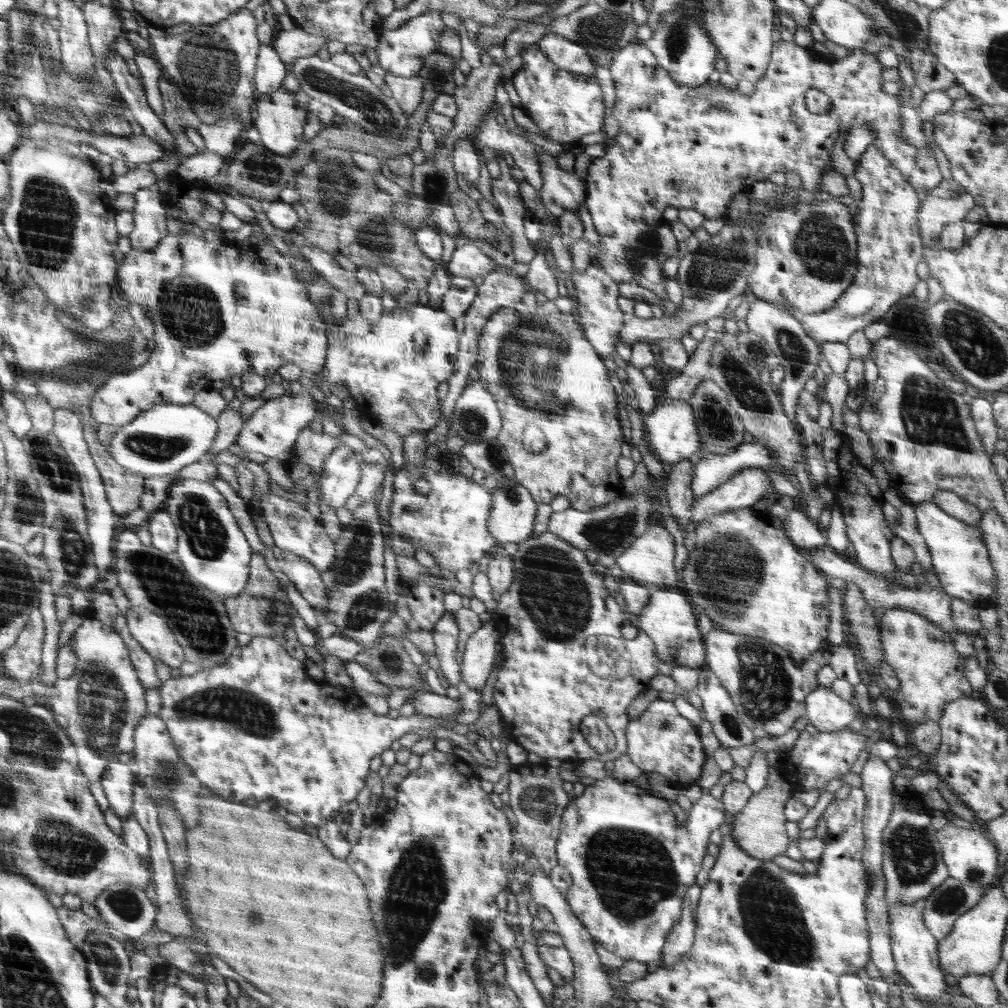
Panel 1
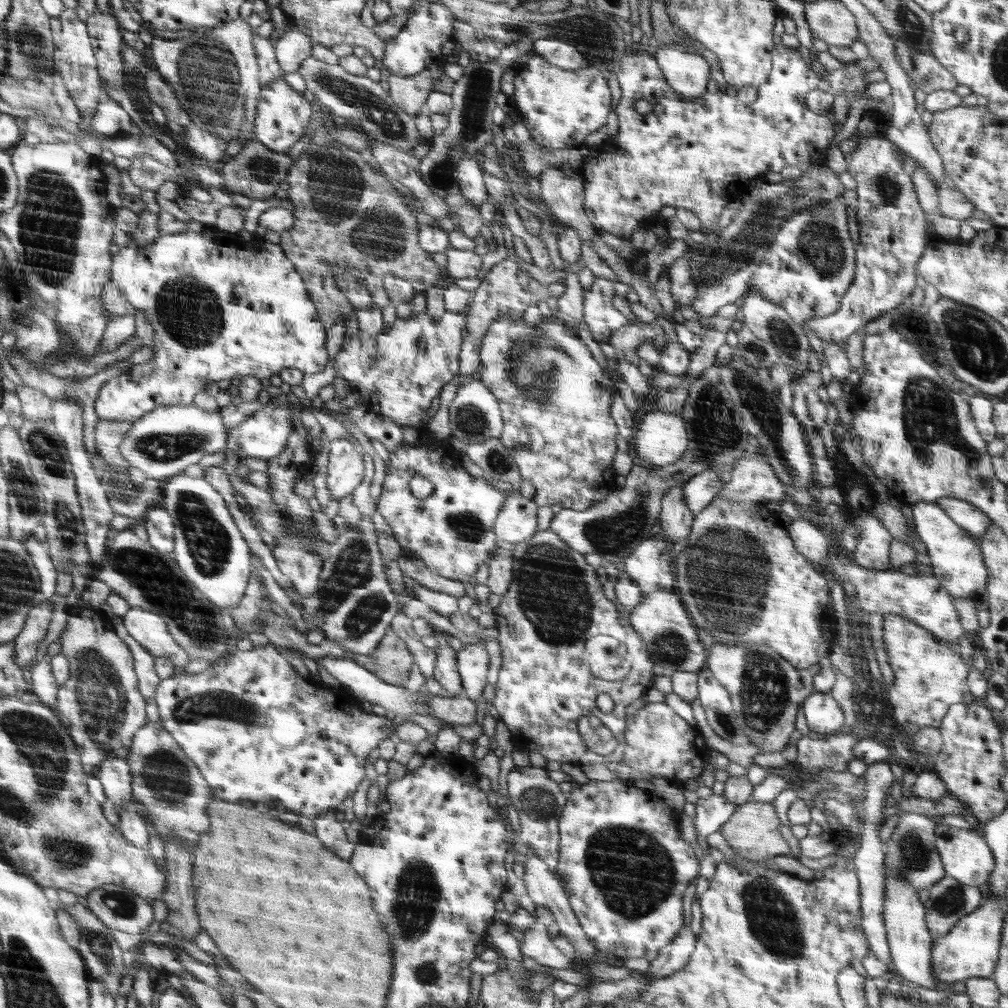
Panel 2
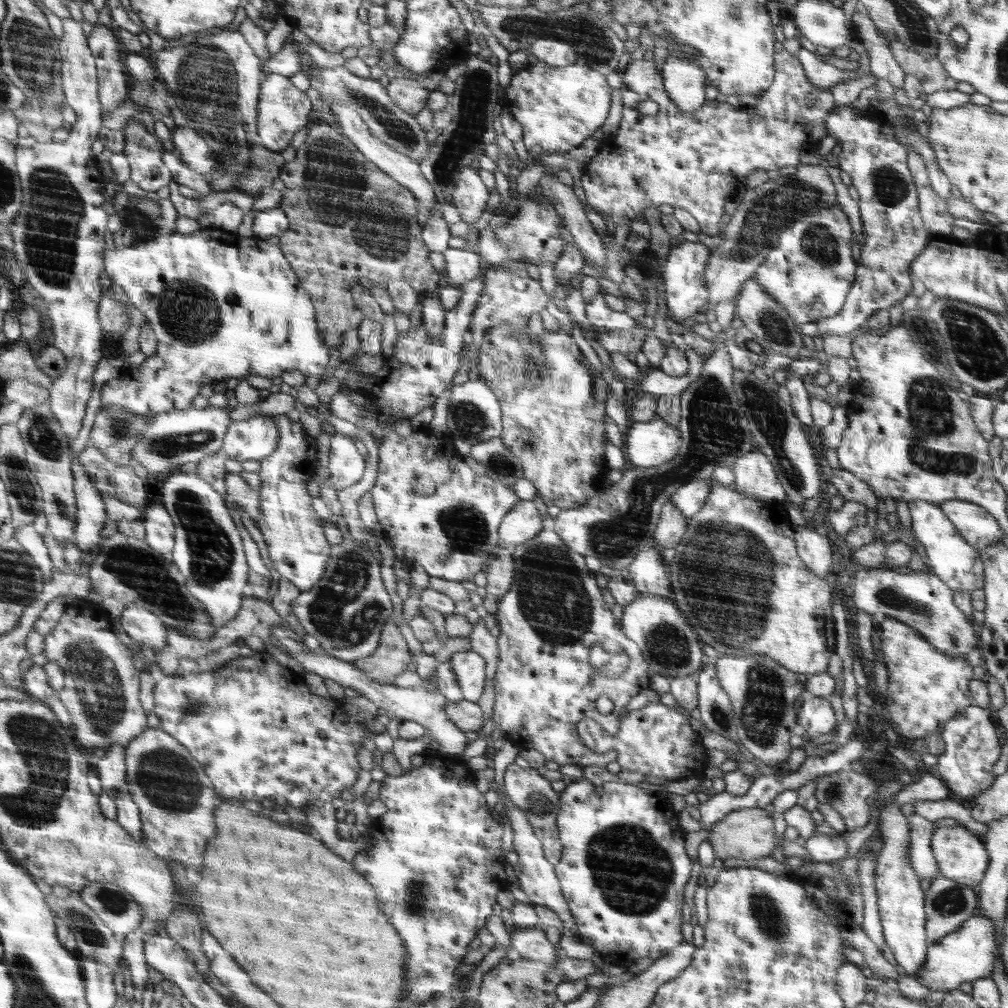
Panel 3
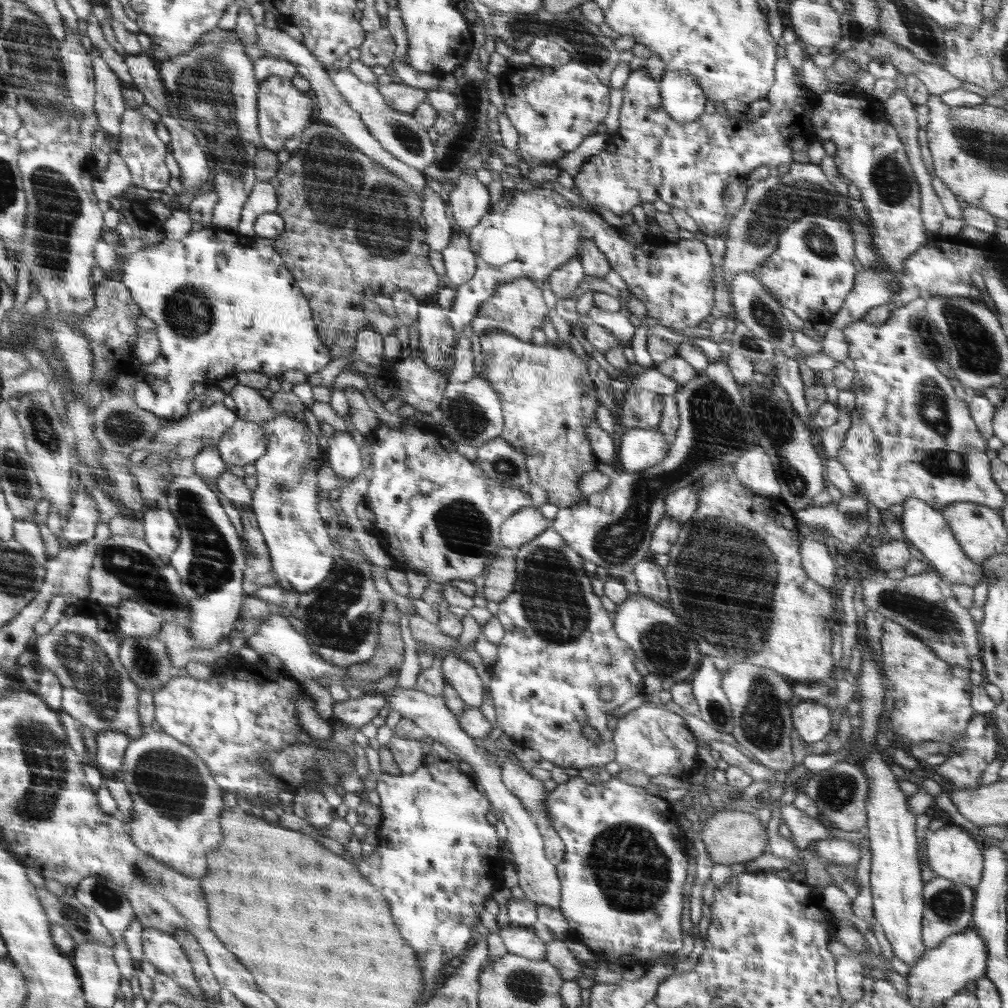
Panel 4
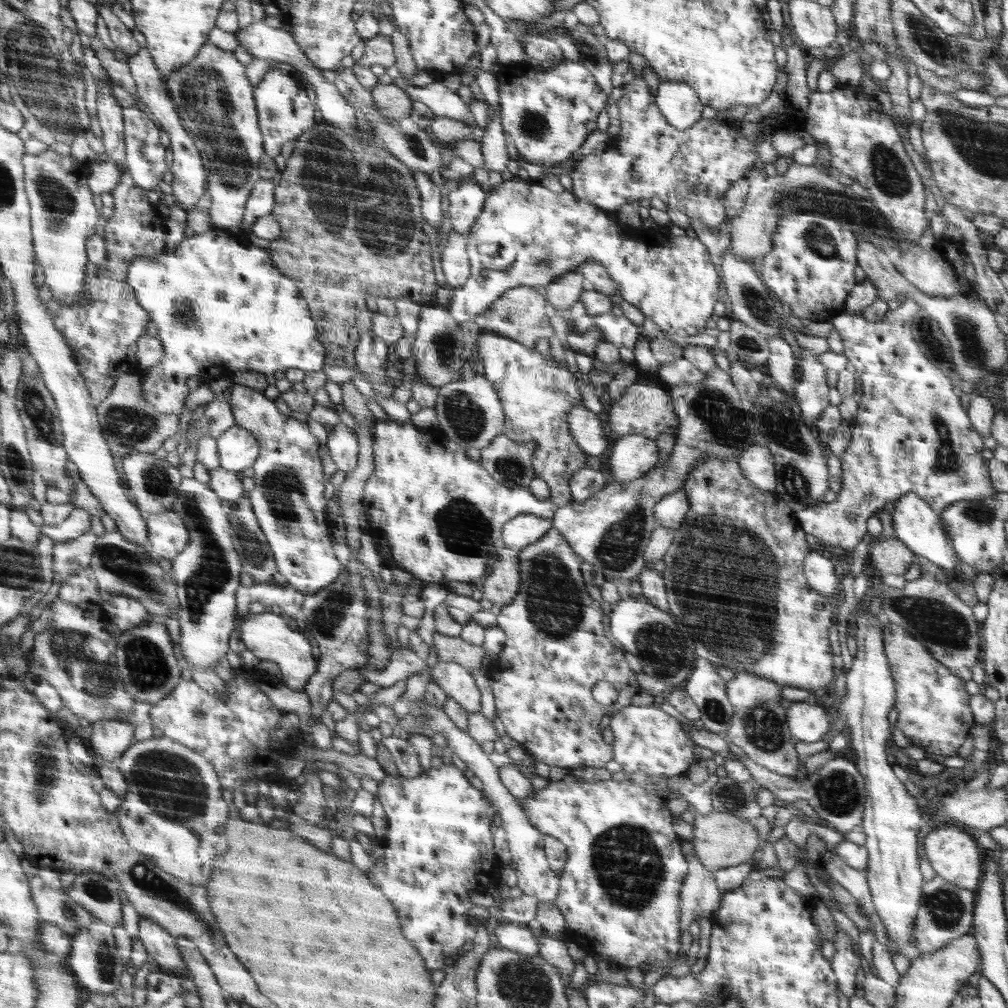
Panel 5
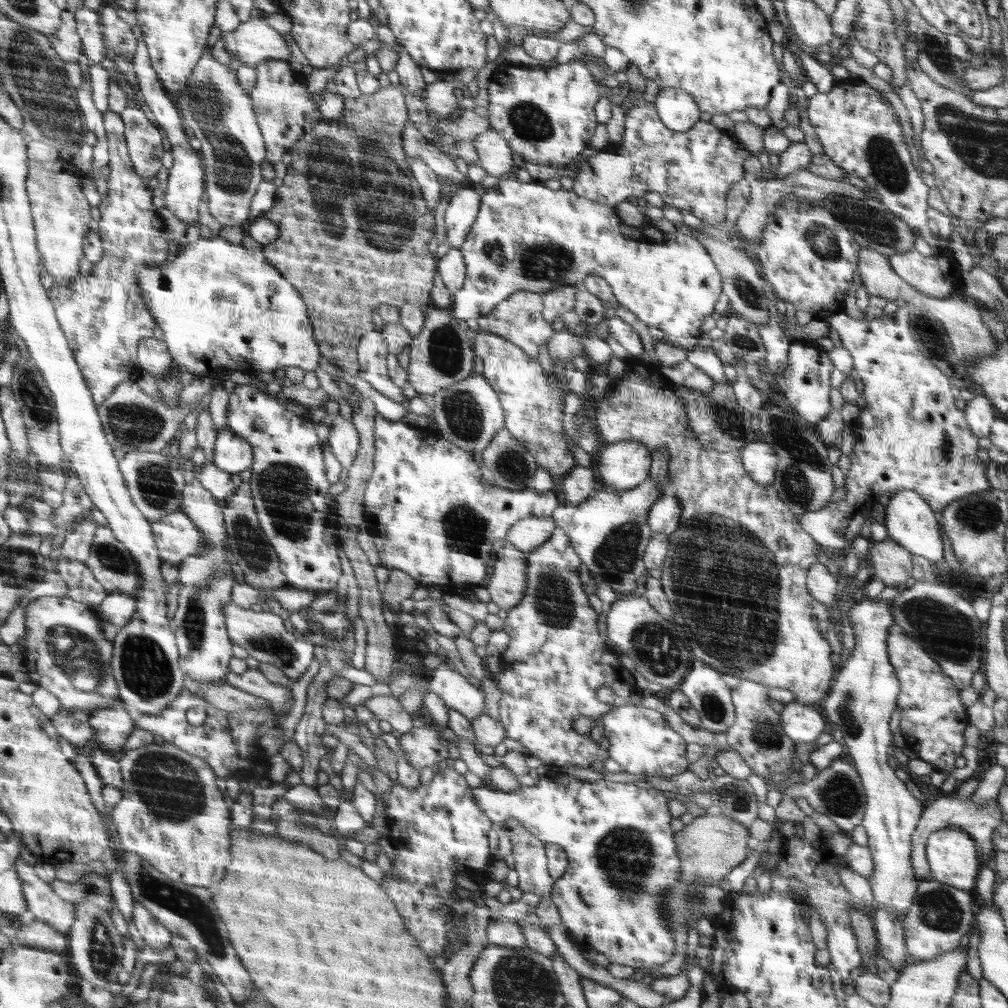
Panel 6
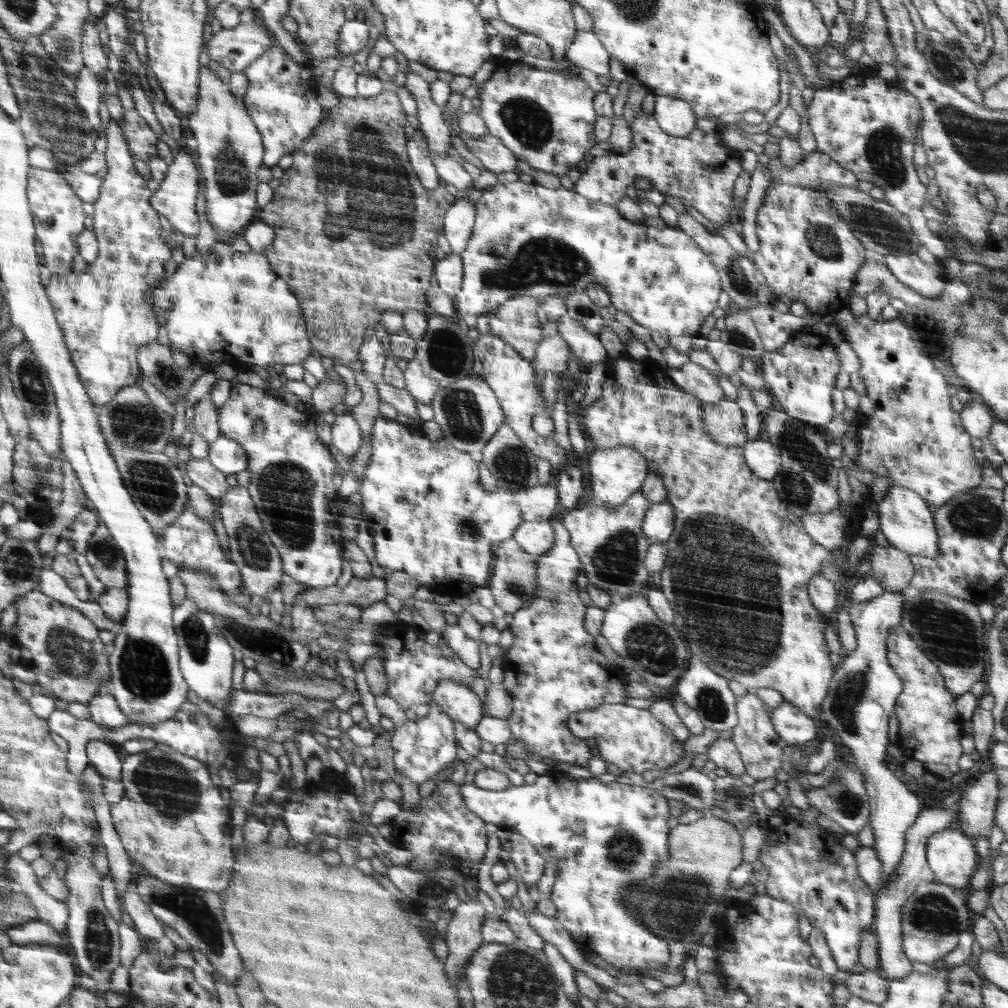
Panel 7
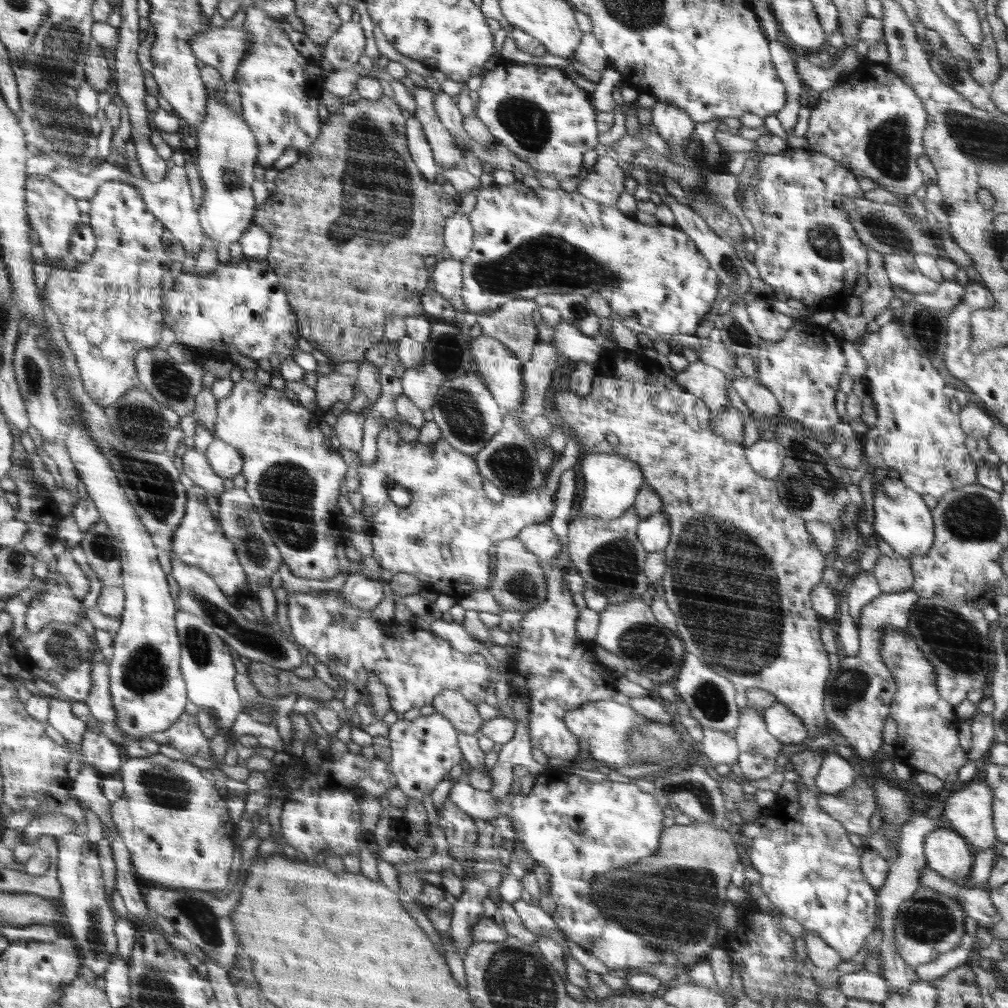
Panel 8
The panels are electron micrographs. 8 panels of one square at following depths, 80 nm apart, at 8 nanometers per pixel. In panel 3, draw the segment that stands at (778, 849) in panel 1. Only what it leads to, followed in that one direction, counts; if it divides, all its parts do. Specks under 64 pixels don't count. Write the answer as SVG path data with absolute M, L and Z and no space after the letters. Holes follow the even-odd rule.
M741 808L729 812L722 820L715 822L709 830L707 842L712 845L714 855L720 860L736 858L742 860L754 860L771 856L772 850L780 848L786 857L804 857L807 862L814 861L805 854L805 848L796 841L776 841L774 821L763 808Z

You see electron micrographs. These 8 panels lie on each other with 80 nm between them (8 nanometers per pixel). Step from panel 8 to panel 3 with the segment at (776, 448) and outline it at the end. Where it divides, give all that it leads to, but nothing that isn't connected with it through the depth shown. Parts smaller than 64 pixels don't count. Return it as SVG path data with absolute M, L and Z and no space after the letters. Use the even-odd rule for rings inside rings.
M753 449L740 456L735 460L733 470L733 486L741 495L764 502L784 502L784 487L780 484L772 463L762 451Z

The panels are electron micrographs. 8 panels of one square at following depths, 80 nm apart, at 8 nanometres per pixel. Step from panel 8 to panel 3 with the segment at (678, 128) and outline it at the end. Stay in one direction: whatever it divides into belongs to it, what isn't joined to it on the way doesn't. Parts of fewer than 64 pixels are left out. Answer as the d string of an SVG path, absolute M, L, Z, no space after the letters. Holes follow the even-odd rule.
M669 54L661 75L666 94L680 112L696 112L705 103L706 77L699 64Z

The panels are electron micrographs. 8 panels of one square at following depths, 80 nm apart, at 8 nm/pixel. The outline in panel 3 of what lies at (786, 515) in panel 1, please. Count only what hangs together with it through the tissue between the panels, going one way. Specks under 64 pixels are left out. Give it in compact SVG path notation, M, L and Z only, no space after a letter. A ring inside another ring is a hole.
M810 524L805 527L794 525L794 530L798 556L816 576L826 579L832 572L832 551L827 538Z

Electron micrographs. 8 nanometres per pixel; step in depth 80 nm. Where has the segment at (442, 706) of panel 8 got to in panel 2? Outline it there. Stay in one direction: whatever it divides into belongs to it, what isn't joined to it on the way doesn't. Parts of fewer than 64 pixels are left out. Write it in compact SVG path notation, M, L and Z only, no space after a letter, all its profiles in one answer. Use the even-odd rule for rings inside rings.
M470 643L464 649L456 653L458 672L461 678L461 686L466 690L466 696L476 701L482 695L486 686L488 653L480 643Z

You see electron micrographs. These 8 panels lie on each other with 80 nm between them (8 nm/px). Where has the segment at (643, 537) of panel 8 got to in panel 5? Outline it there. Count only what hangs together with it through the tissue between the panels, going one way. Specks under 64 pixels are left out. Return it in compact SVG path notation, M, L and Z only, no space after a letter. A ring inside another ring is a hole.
M680 489L664 495L664 498L659 501L658 506L654 508L655 526L667 526L672 530L678 529L690 512L690 501L686 493Z

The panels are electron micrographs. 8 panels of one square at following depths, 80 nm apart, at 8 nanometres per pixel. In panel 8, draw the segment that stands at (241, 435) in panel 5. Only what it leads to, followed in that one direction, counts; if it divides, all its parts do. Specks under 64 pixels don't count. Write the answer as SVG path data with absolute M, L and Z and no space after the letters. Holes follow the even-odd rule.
M219 438L213 439L205 452L207 461L220 478L233 479L243 468L243 456Z

